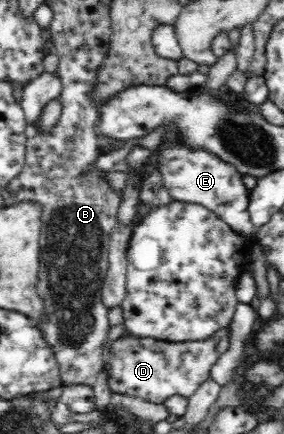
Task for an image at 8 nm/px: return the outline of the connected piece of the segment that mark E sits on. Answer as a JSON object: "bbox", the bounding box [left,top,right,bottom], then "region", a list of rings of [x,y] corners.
{"bbox":[156,144,255,242],"region":[[[174,144],[170,148],[156,148],[158,170],[162,174],[162,182],[172,200],[202,203],[212,209],[220,219],[226,221],[239,235],[255,242],[254,224],[252,224],[247,204],[249,190],[243,185],[242,174],[234,166],[222,161],[206,150],[193,150],[185,144]]]}

